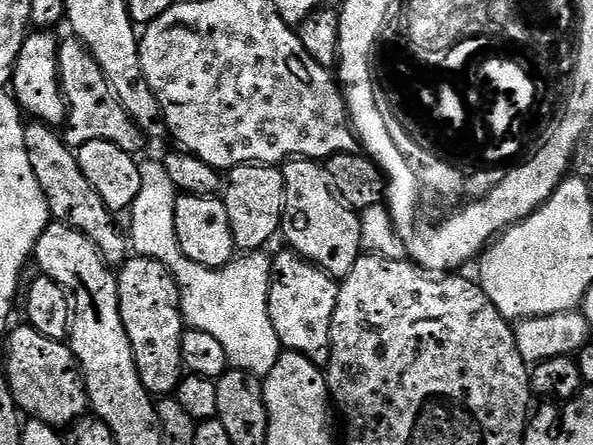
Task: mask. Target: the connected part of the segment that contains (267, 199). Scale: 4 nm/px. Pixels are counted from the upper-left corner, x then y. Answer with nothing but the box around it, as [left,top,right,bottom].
[222,164,284,254]

